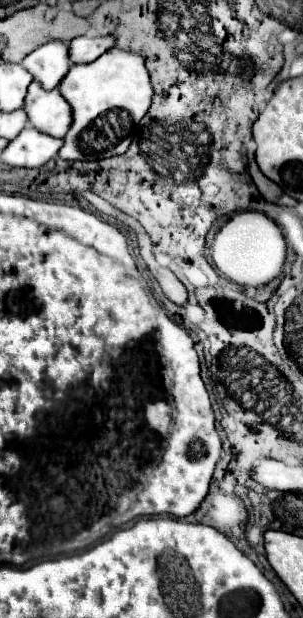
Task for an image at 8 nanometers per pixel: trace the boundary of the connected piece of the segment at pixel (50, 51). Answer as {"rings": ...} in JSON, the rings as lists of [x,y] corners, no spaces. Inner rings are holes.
{"rings":[[[63,41],[45,43],[43,47],[29,53],[21,61],[21,67],[25,67],[33,75],[33,81],[41,83],[41,87],[51,91],[53,87],[59,85],[59,81],[65,77],[65,73],[71,67],[67,43]]]}

